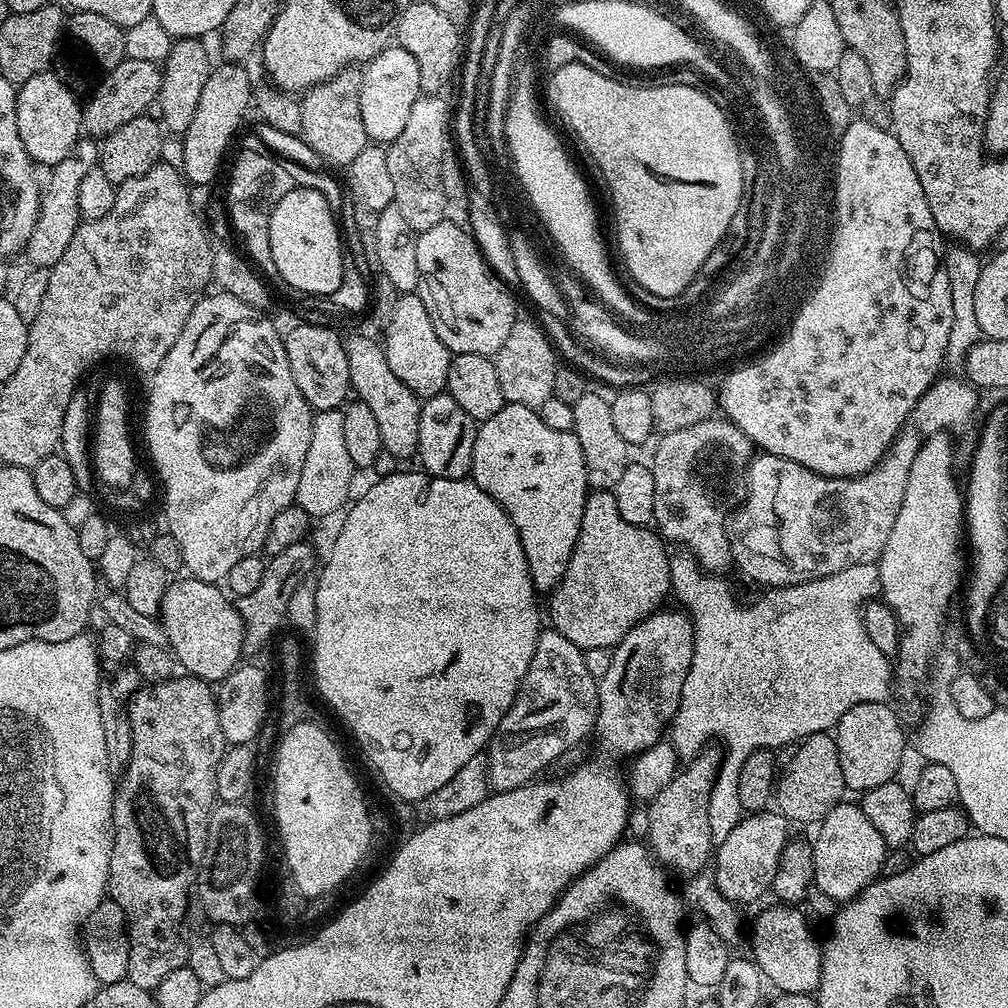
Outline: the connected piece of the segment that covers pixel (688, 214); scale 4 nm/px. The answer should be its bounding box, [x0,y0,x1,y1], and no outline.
[548,63,746,296]

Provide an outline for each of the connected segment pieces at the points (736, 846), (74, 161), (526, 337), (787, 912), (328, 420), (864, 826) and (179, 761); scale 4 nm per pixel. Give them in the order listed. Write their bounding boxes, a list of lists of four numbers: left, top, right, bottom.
[[714,810,790,906],[23,138,100,268],[494,318,558,410],[751,902,822,994],[295,408,354,518],[811,802,886,902],[107,674,226,992]]

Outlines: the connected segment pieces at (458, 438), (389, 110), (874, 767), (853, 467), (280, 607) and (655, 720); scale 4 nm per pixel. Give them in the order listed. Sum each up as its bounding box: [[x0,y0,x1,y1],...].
[[418,394,478,479],[360,46,421,146],[834,702,904,794],[718,119,954,476],[238,542,316,654],[594,610,694,758]]

